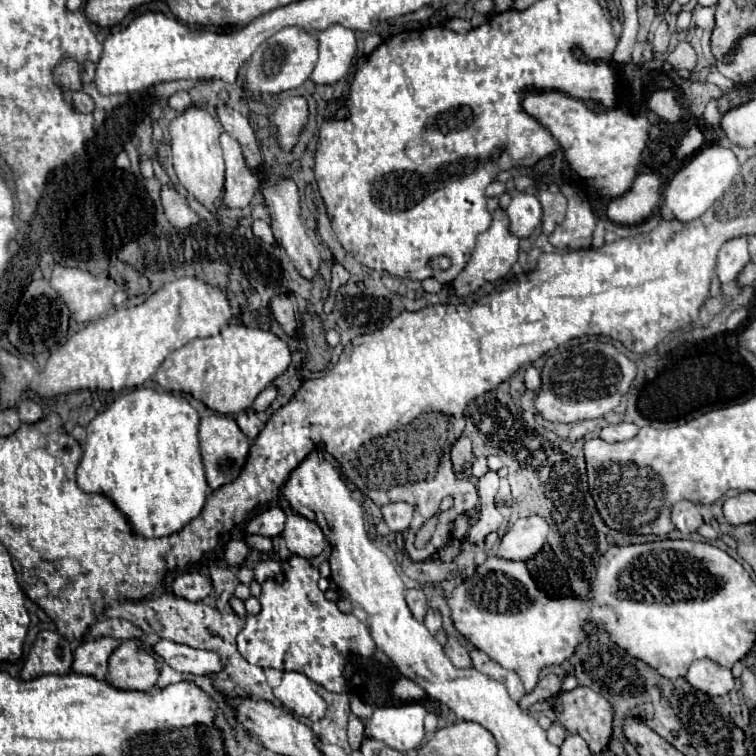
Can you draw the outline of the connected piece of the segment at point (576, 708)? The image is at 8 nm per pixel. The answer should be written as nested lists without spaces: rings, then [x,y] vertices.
[[[576,687],[572,691],[560,691],[554,697],[554,713],[558,717],[558,721],[570,731],[570,733],[578,733],[580,737],[586,739],[590,753],[600,753],[604,749],[608,749],[610,741],[612,741],[612,719],[614,719],[614,709],[608,703],[608,699],[604,699],[600,693],[592,691],[590,687]]]

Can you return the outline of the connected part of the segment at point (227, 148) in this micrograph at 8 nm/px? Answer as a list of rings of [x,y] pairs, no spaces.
[[[222,133],[220,143],[224,149],[224,161],[226,161],[222,203],[228,209],[248,207],[252,201],[252,195],[258,191],[258,177],[254,177],[244,167],[244,157],[242,157],[242,149],[240,149],[238,141],[234,141],[230,135]]]

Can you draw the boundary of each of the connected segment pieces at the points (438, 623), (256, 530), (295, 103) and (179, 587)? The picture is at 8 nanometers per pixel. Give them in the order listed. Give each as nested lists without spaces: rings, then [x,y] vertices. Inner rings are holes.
[[[430,609],[430,611],[426,613],[424,625],[428,627],[428,631],[430,631],[432,635],[436,635],[436,633],[440,631],[440,627],[442,627],[442,619],[440,619],[440,613],[438,613],[438,611],[434,611],[434,609]]]
[[[272,507],[272,509],[266,509],[260,515],[256,515],[248,523],[246,533],[248,535],[262,535],[262,537],[276,537],[276,535],[282,533],[284,521],[286,521],[286,515],[282,513],[282,509]]]
[[[290,97],[280,101],[270,121],[278,125],[278,141],[284,149],[292,149],[298,141],[298,135],[308,119],[308,105],[304,97]]]
[[[184,573],[184,575],[176,577],[172,587],[174,587],[174,593],[178,597],[184,597],[188,601],[202,601],[212,591],[210,579],[200,575],[200,573]]]

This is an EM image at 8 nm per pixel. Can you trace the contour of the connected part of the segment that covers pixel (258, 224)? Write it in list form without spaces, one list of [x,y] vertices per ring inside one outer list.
[[[256,219],[256,221],[254,221],[254,225],[252,225],[252,231],[254,231],[254,235],[256,235],[256,237],[260,237],[260,239],[264,239],[264,241],[272,241],[272,243],[276,245],[274,235],[272,235],[272,231],[270,231],[270,225],[268,225],[266,221]]]

